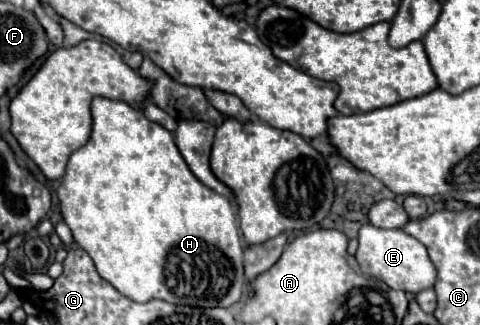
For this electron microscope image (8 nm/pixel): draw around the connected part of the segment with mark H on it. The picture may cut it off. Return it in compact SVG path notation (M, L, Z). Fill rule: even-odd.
M94 98L92 102L92 136L90 140L78 148L70 160L66 174L62 178L62 184L58 188L58 198L60 198L60 210L64 216L64 222L74 234L76 244L90 254L90 258L96 264L98 274L108 280L122 296L134 300L134 302L148 302L148 300L164 300L170 304L188 304L188 306L198 306L198 308L228 308L240 302L242 292L244 292L244 268L240 262L240 232L236 224L236 214L230 204L230 200L210 188L206 188L188 168L184 162L174 136L160 124L150 122L140 110L134 110L126 102L116 102L116 100L106 100L106 98Z

